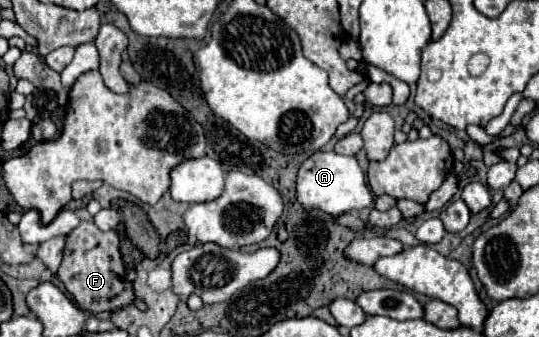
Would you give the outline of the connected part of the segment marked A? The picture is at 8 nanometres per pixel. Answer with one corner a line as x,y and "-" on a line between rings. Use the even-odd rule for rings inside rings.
317,151
297,171
297,201
305,211
319,209
327,215
339,217
343,213
369,207
373,197
367,187
365,173
361,171
355,157
339,155
335,151

